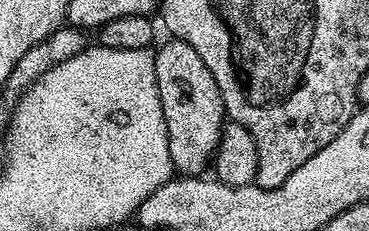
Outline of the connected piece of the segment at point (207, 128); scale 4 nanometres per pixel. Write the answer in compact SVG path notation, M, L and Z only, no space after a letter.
M168 38L165 41L161 48L155 49L154 74L156 75L158 94L162 98L162 114L166 118L166 134L168 135L172 166L181 177L200 176L203 168L207 164L209 167L210 161L215 157L216 147L220 145L220 133L224 131L226 113L222 94L218 90L218 82L214 82L214 74L210 74L210 70L206 70L206 62L202 62L202 58L198 58L194 46L175 38Z

